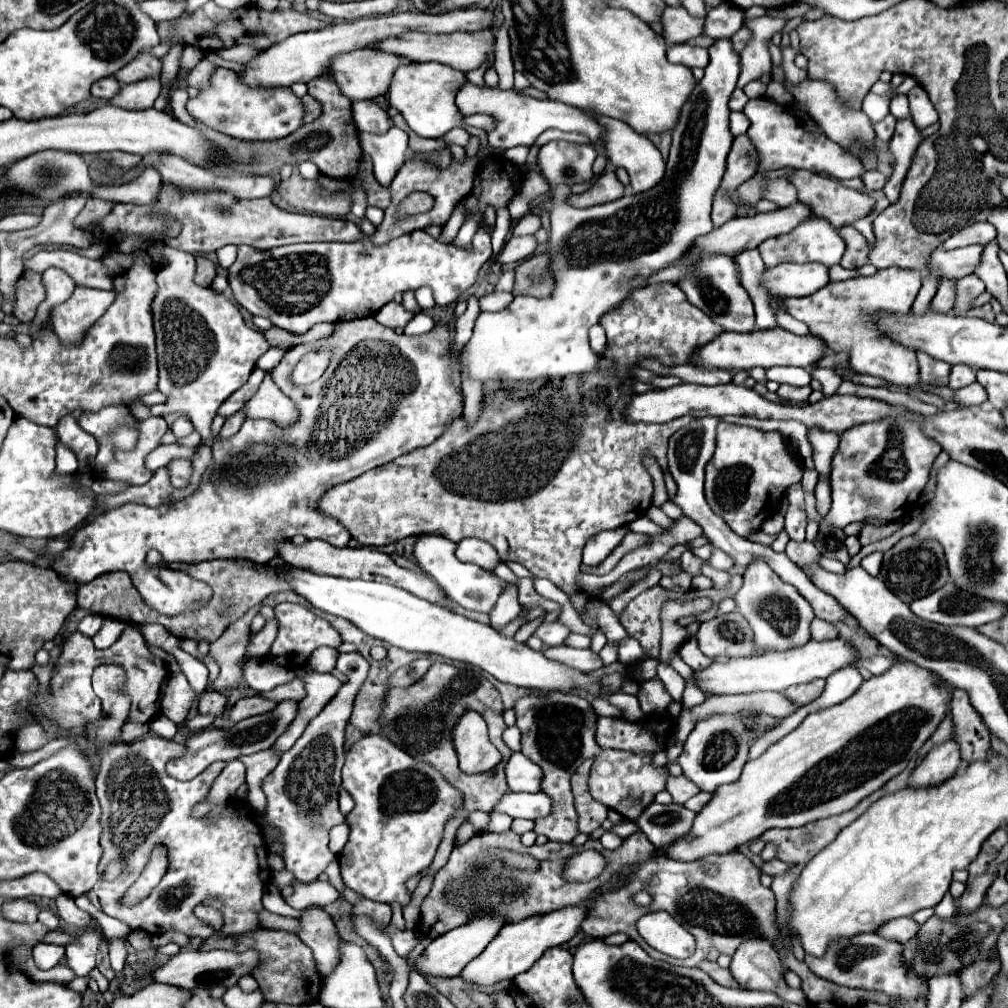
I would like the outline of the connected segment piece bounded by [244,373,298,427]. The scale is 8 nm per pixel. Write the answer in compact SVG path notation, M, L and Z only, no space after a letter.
M266 373L258 393L244 405L244 411L246 411L246 417L272 419L282 427L292 425L292 421L298 419L296 405L284 393L280 393L270 373Z

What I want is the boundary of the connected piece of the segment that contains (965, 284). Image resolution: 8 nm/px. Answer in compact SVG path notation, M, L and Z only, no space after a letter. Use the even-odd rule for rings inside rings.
M966 275L956 281L956 303L954 303L954 315L964 315L972 309L974 299L984 293L984 283L976 275Z

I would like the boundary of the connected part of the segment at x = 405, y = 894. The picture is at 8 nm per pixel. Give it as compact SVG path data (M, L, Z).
M364 735L352 745L352 749L346 753L346 763L342 769L342 787L356 801L354 811L346 815L350 839L338 855L344 883L372 901L400 903L406 907L412 899L412 893L406 889L406 881L424 873L432 865L444 835L444 825L456 815L460 805L464 805L460 789L450 785L436 769L432 769L432 765L410 757L404 749L398 749L396 743L382 735Z

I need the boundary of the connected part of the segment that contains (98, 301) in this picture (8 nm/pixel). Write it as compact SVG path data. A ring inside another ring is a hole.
M78 287L72 297L50 311L54 333L62 343L78 343L86 331L102 317L114 299L112 291Z

